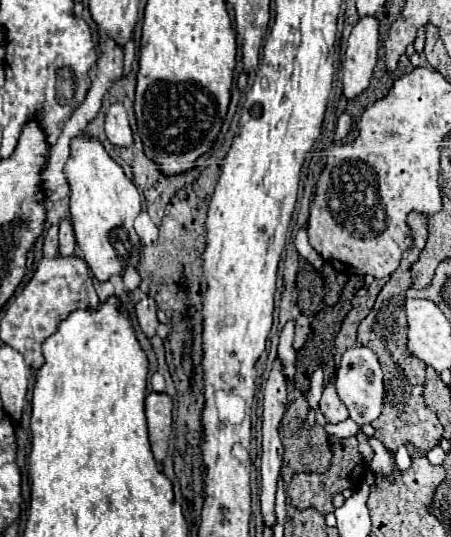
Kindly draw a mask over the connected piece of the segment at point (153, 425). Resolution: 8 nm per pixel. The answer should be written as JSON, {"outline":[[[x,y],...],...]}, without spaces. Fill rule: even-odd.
{"outline":[[[149,393],[145,397],[149,441],[157,463],[161,463],[167,455],[167,441],[171,433],[171,409],[173,401],[165,393]]]}

